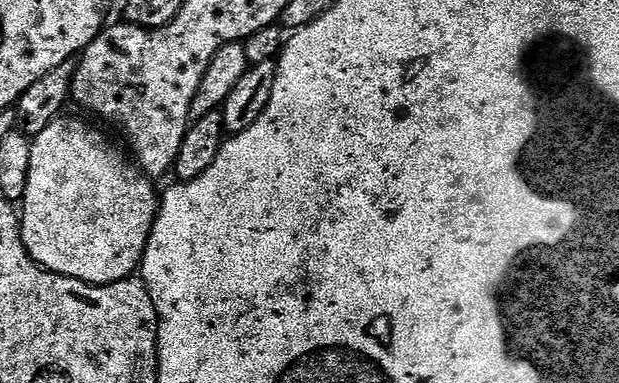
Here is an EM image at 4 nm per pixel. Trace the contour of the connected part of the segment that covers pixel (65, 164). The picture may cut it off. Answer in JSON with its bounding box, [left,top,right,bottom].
[20,118,158,284]

